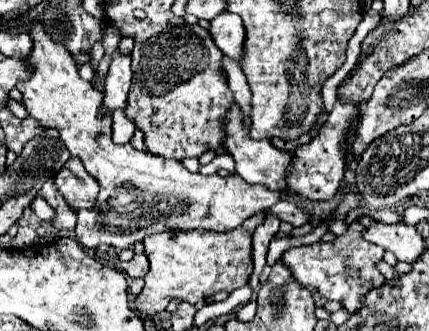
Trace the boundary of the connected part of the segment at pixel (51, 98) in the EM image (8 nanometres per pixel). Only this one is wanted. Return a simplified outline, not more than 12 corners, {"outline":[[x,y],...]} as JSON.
{"outline":[[40,22],[16,86],[100,184],[84,248],[230,232],[280,200],[114,144],[102,94]]}

